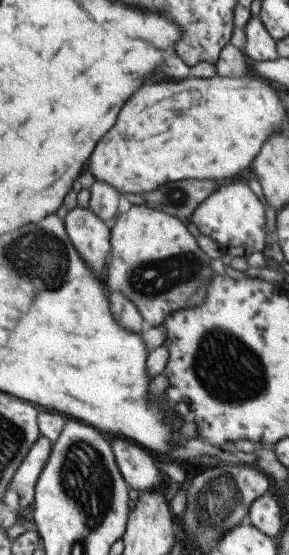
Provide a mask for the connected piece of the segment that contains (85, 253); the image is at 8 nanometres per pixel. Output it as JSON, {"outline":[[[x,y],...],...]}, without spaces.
{"outline":[[[88,208],[67,211],[63,226],[74,249],[91,272],[103,280],[109,257],[109,226]]]}

